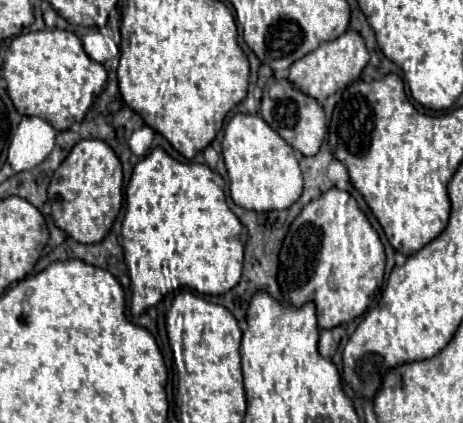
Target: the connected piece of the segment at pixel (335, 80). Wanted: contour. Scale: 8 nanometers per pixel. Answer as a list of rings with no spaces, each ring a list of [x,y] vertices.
[[[346,30],[340,38],[336,38],[332,42],[324,42],[318,50],[296,60],[290,68],[288,80],[292,80],[292,84],[296,84],[296,88],[300,88],[300,92],[308,92],[308,96],[312,96],[318,104],[324,104],[328,96],[332,96],[340,88],[346,88],[348,84],[352,84],[362,74],[368,60],[370,60],[370,56],[368,56],[362,36],[358,32]]]

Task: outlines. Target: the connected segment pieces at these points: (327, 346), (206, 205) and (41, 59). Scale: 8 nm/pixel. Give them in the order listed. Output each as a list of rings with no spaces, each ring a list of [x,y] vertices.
[[[342,326],[332,328],[332,330],[322,330],[320,332],[320,340],[318,340],[318,352],[324,358],[330,358],[336,352],[342,336],[344,336],[344,328]]]
[[[154,148],[134,166],[126,188],[126,214],[122,220],[122,248],[128,274],[132,280],[132,316],[156,306],[167,294],[183,289],[204,296],[216,296],[232,290],[240,282],[244,262],[244,246],[238,240],[240,220],[226,204],[222,177],[206,164],[182,164],[170,158],[162,148]]]
[[[50,28],[16,36],[4,54],[2,76],[8,82],[8,94],[16,110],[22,116],[40,116],[42,120],[48,120],[56,130],[68,130],[74,122],[82,122],[108,78],[104,66],[86,56],[82,40],[74,32]]]

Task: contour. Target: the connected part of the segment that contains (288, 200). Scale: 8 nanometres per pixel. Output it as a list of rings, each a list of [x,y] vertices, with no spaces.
[[[236,114],[224,130],[222,156],[230,176],[230,196],[234,204],[254,210],[286,210],[302,194],[302,172],[294,150],[260,118],[252,114]]]

